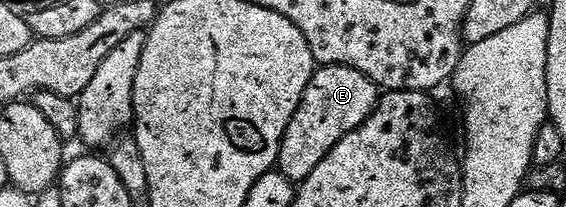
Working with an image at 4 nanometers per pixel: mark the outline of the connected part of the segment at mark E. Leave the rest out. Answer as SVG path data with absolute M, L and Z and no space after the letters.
M334 64L318 67L299 102L299 110L295 110L295 118L291 118L291 122L287 126L287 134L283 138L277 155L276 167L289 180L294 182L306 180L311 174L311 170L315 170L315 166L319 166L319 162L323 162L323 158L327 158L327 154L331 154L331 150L344 136L351 134L359 126L363 126L363 122L367 122L367 118L377 109L378 99L377 85L372 84L359 70Z

